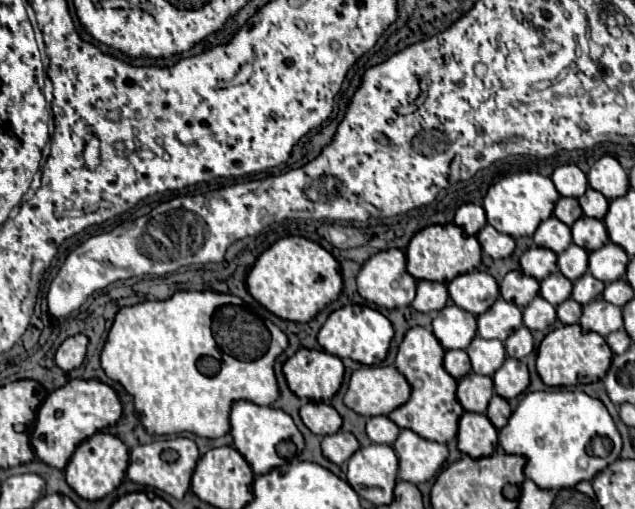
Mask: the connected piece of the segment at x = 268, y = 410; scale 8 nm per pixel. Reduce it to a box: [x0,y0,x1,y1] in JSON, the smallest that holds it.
[230,401,304,475]

